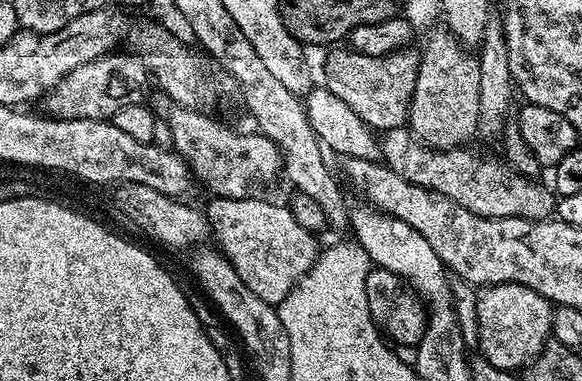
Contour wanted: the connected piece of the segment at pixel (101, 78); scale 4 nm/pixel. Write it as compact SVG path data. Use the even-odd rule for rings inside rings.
M109 53L86 65L78 65L74 73L66 73L46 96L49 116L57 119L103 119L111 120L118 109L126 109L131 103L144 103L144 94L150 87L148 67L139 57L131 53Z

